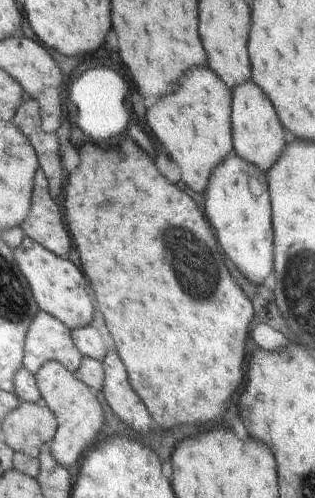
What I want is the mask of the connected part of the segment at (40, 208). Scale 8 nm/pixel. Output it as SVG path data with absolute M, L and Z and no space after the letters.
M44 168L38 171L38 187L33 195L32 211L21 226L28 236L50 248L56 255L66 257L74 249L74 241L64 225L60 205L50 193L50 181Z

